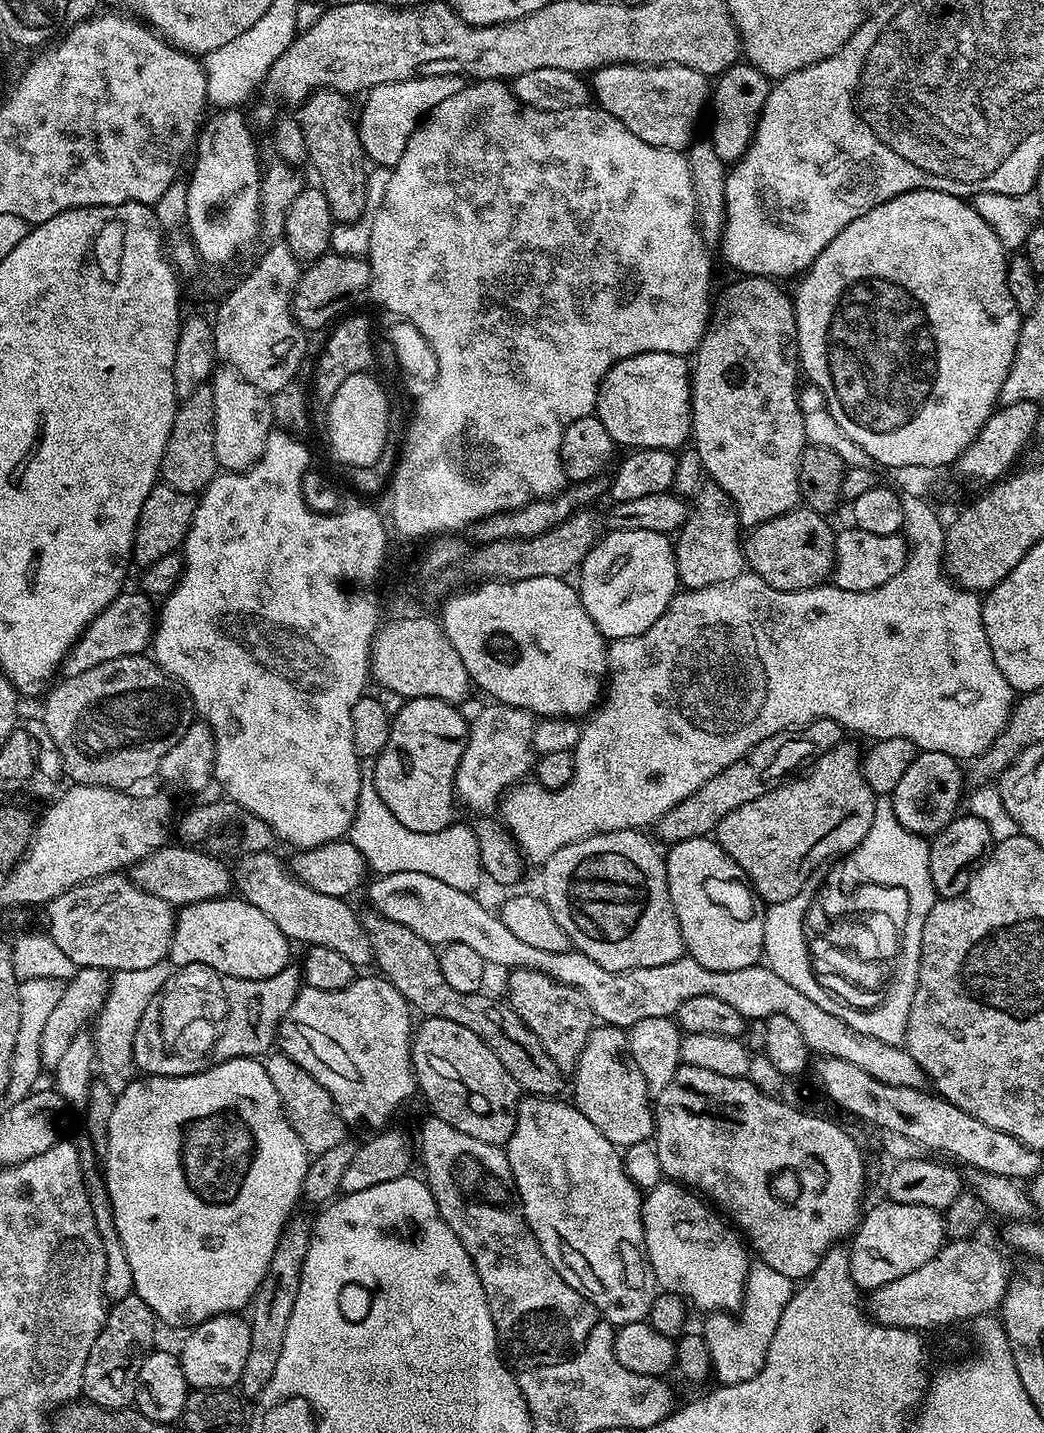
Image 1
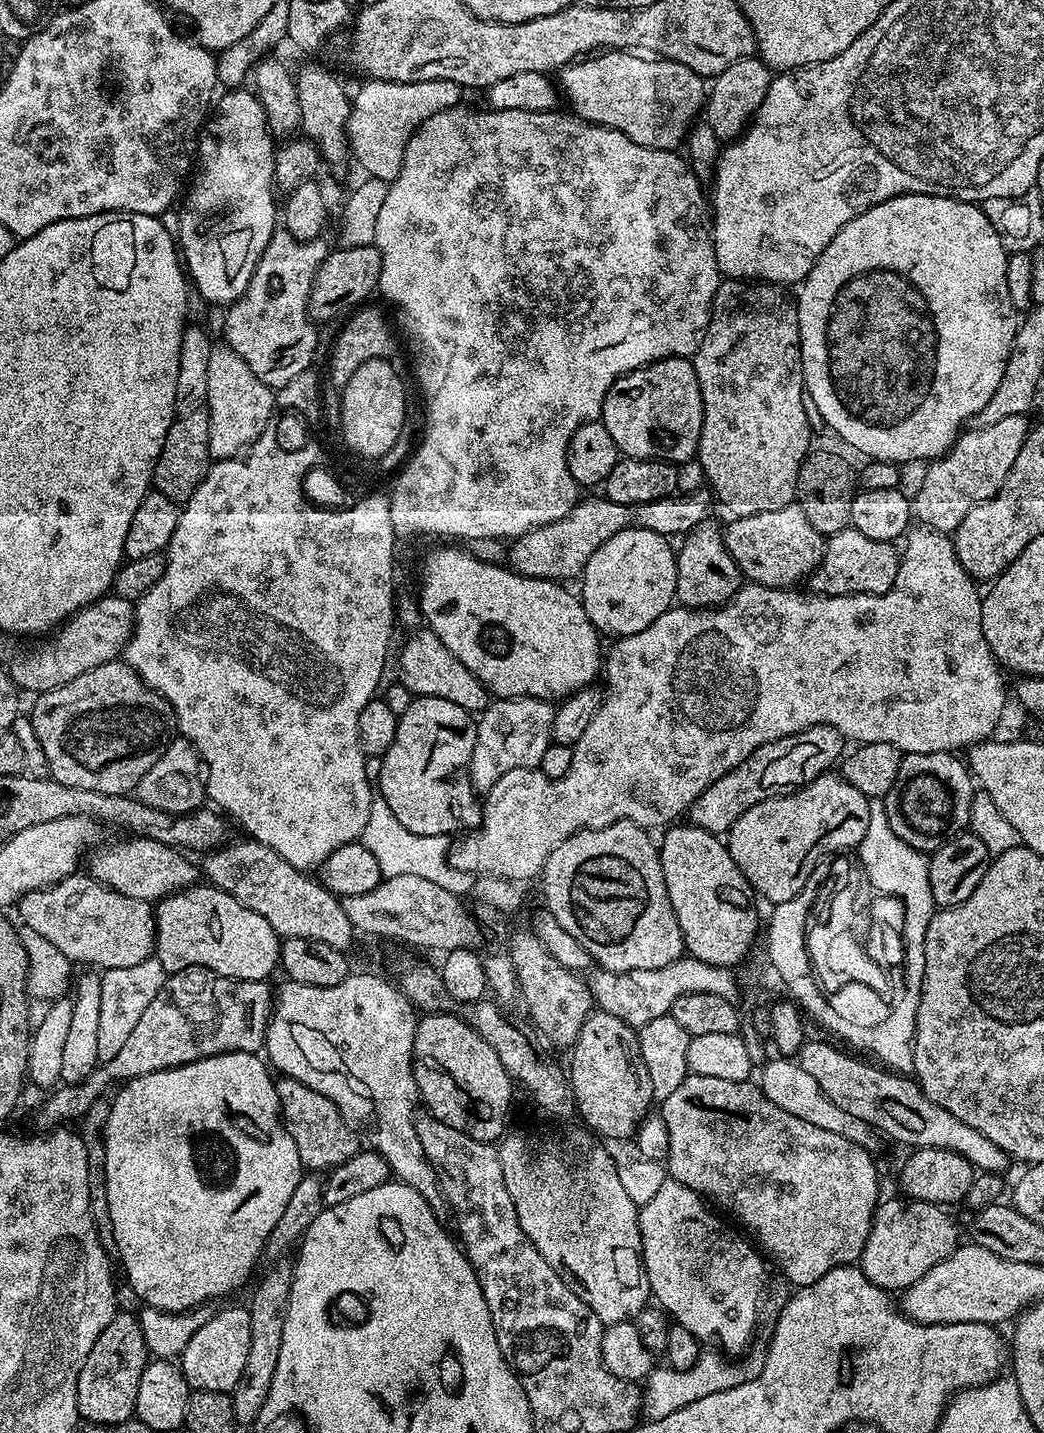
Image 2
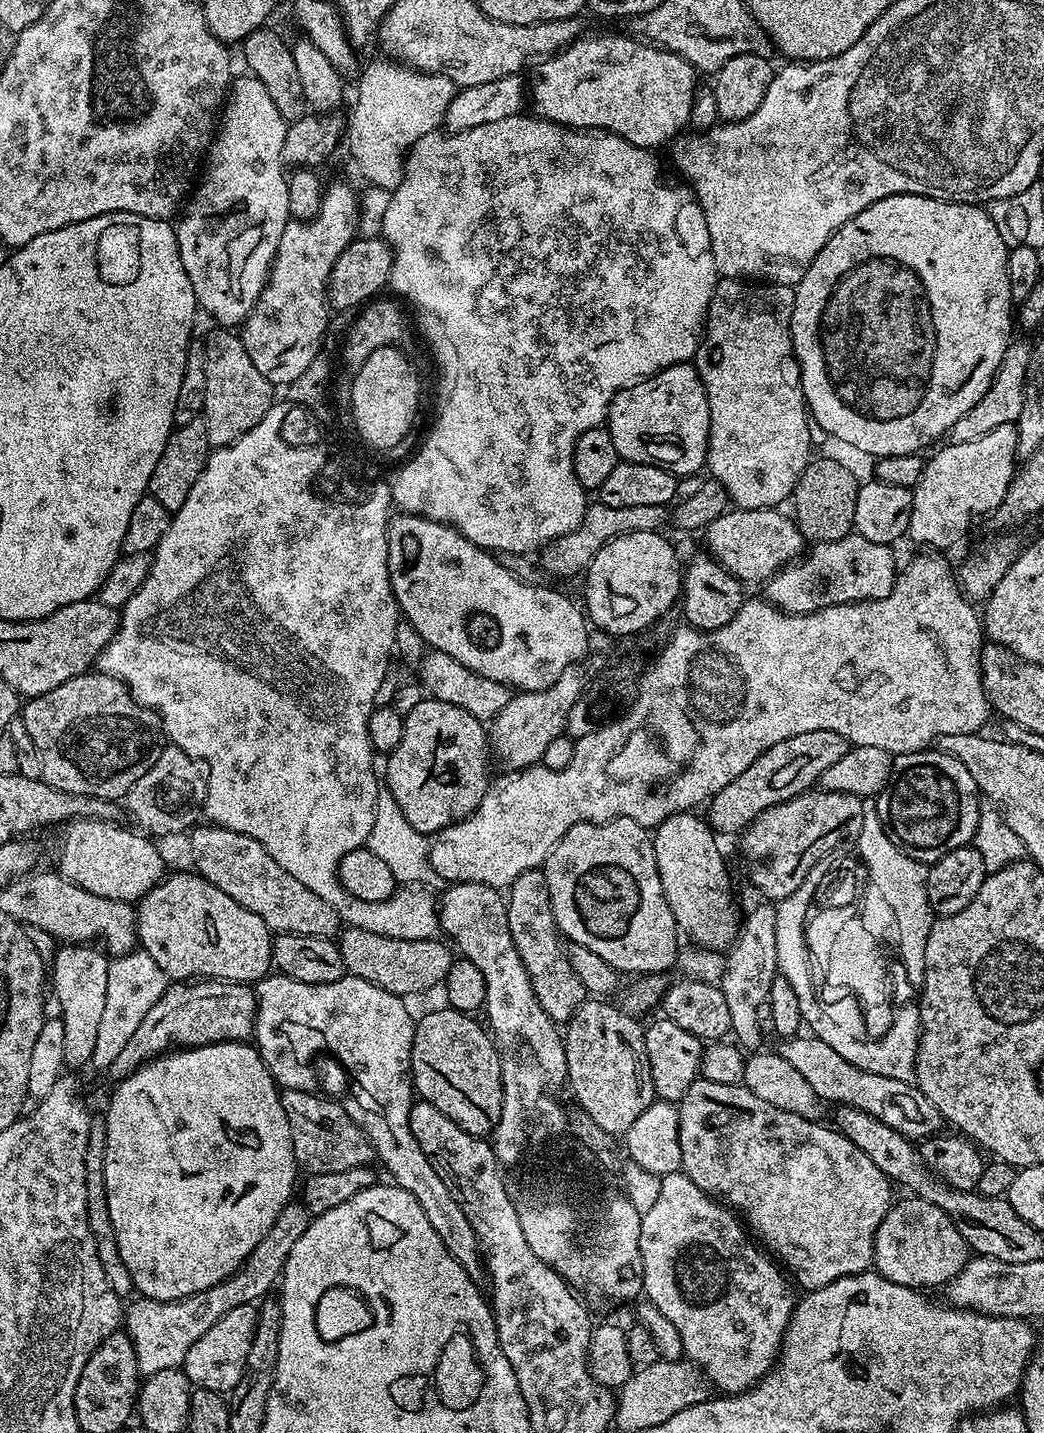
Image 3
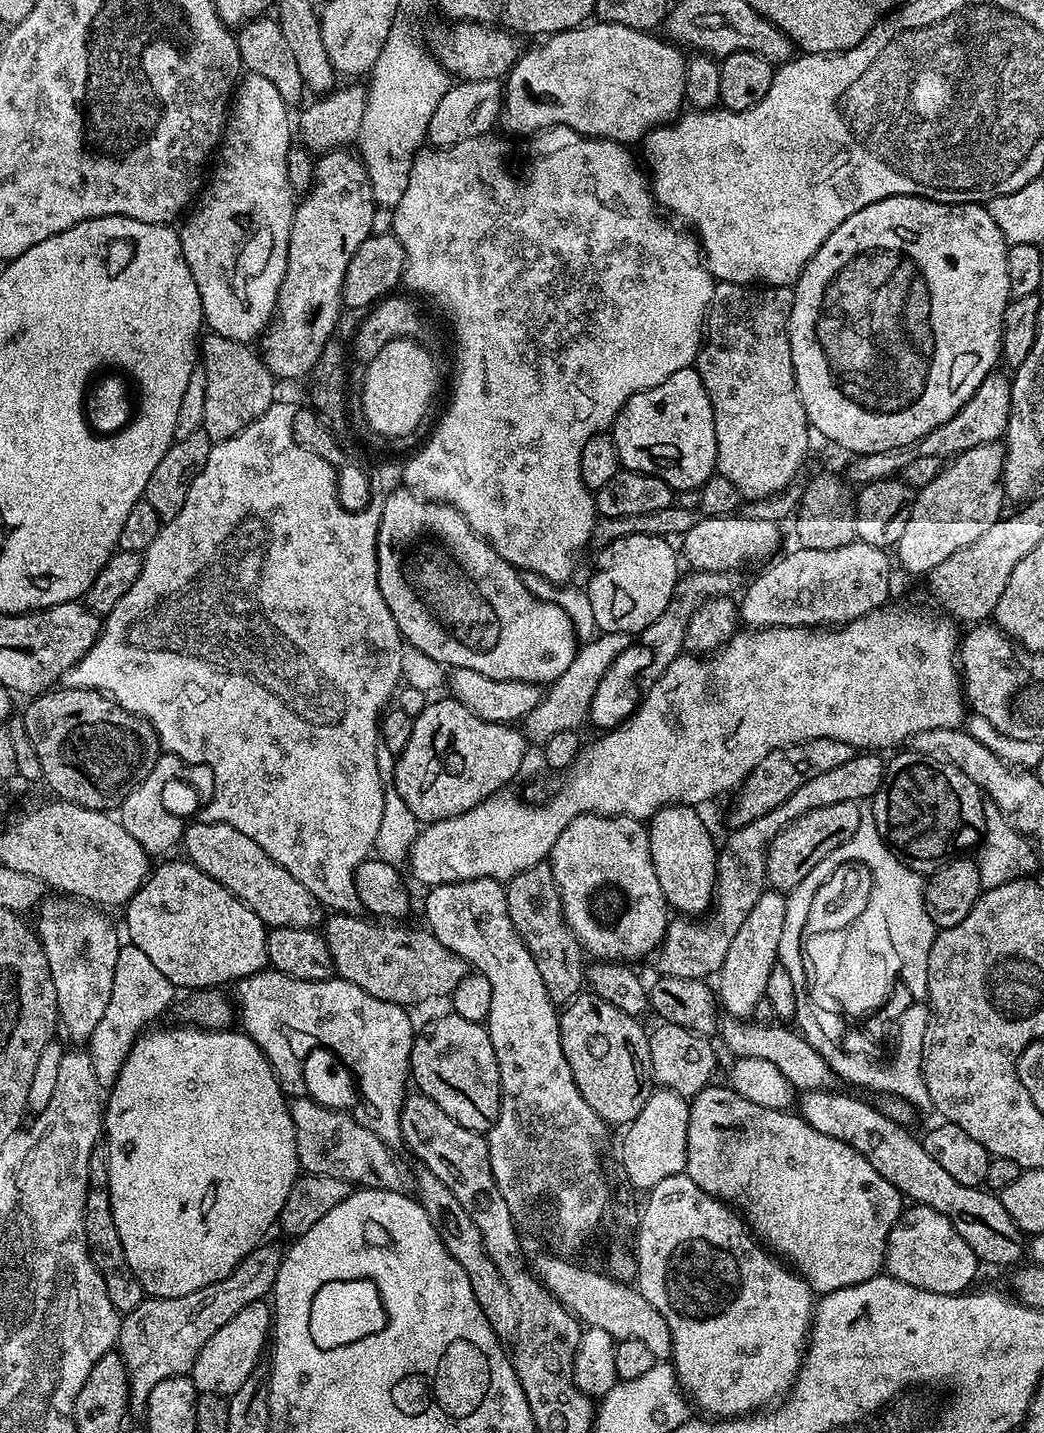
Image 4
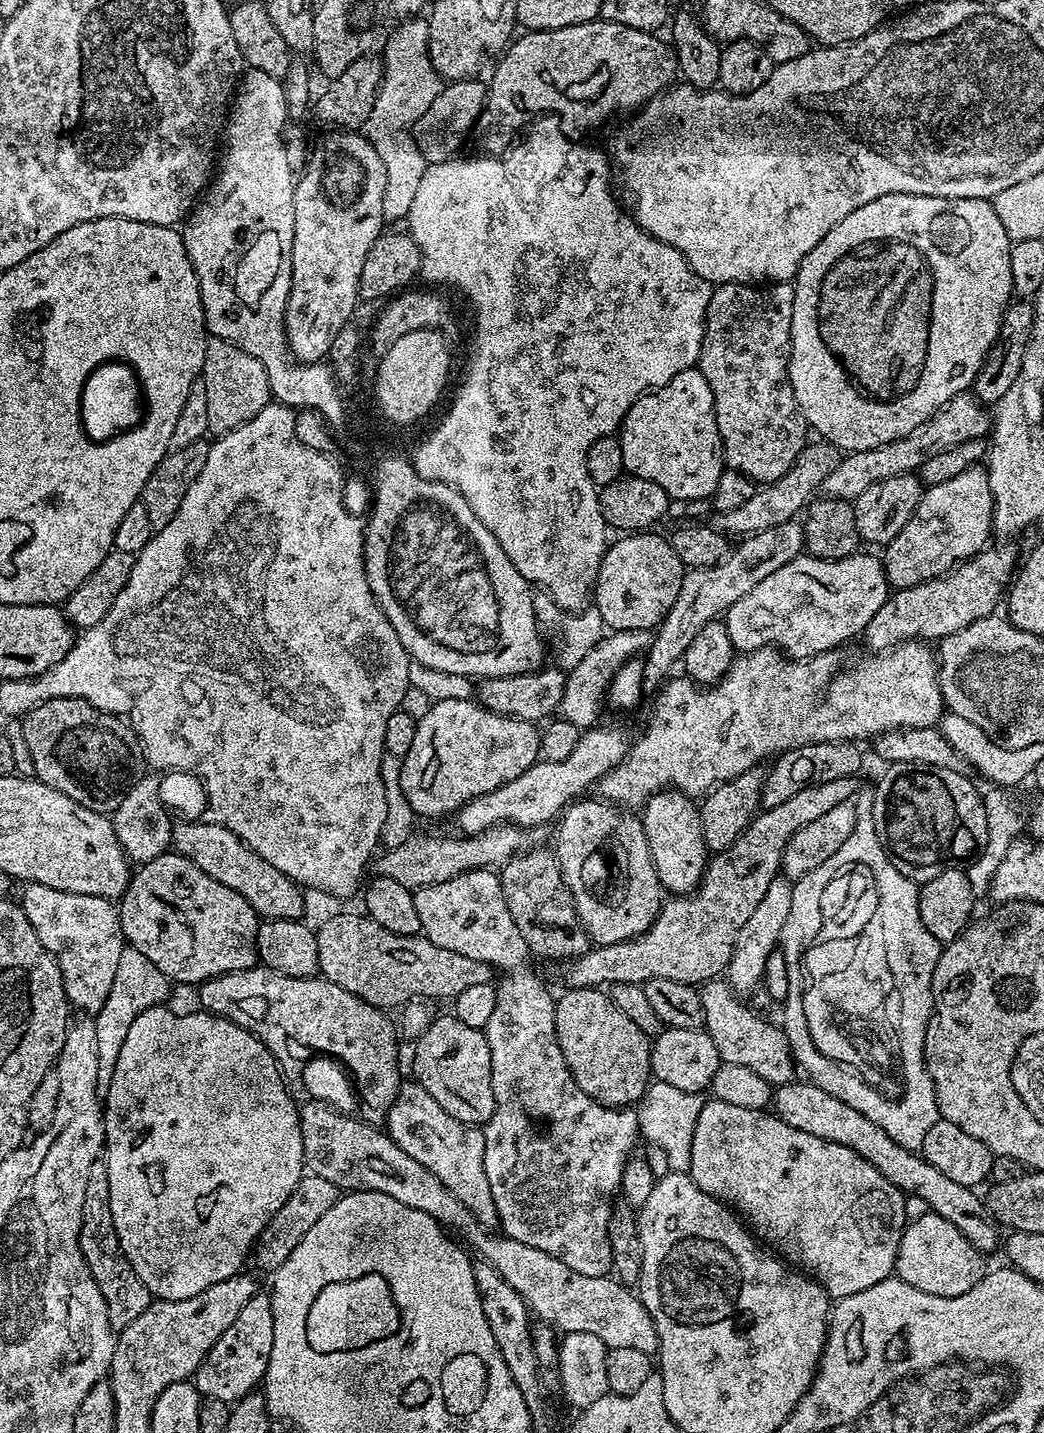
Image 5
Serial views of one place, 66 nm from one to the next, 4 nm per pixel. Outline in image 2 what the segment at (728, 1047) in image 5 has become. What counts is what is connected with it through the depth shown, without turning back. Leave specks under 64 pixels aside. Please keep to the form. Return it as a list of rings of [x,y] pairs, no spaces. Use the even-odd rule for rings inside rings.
[[[809,1039],[798,1053],[798,1063],[802,1070],[806,1070],[806,1074],[810,1074],[814,1082],[818,1082],[818,1086],[822,1086],[822,1094],[826,1094],[830,1102],[857,1115],[864,1122],[870,1122],[872,1128],[883,1135],[885,1132],[890,1139],[897,1140],[900,1144],[912,1144],[908,1146],[913,1149],[941,1148],[962,1154],[962,1158],[969,1160],[972,1167],[981,1173],[1000,1174],[1010,1164],[1010,1158],[1002,1150],[1002,1146],[990,1142],[990,1138],[986,1138],[979,1130],[974,1130],[974,1126],[966,1126],[966,1122],[954,1118],[950,1110],[942,1110],[942,1106],[930,1102],[915,1079],[904,1074],[893,1074],[883,1066],[877,1066],[843,1047],[840,1048],[822,1040]]]

